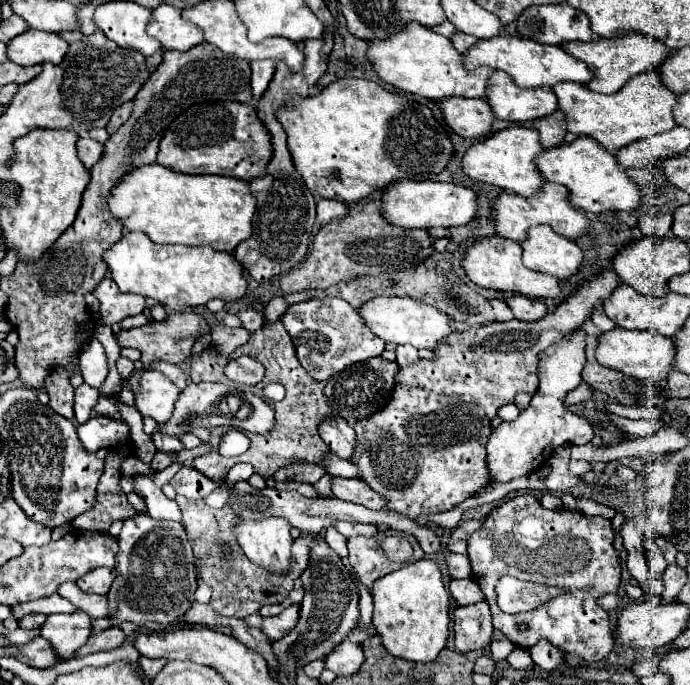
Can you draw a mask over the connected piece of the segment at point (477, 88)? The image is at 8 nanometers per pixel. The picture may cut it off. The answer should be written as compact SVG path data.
M410 22L406 30L390 36L388 40L370 42L366 54L378 76L402 92L416 94L436 102L452 96L486 98L490 74L482 70L468 72L464 66L464 54L452 46L452 40L420 24Z

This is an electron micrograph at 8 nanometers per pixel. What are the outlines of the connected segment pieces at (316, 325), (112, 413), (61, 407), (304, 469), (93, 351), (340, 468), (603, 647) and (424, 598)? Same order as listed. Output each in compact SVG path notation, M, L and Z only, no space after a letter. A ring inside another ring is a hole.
M322 296L308 302L292 304L282 316L282 322L292 336L300 364L310 374L310 378L318 382L328 380L332 374L344 370L350 364L364 362L384 352L386 342L382 338L376 338L376 334L372 334L368 326L364 326L358 310L342 298Z
M101 395L94 410L98 416L108 416L108 418L120 420L120 410L118 410L116 402L110 398Z
M54 368L46 378L46 392L50 396L50 408L68 420L74 420L74 390L62 368Z
M290 464L282 470L278 470L274 474L274 480L278 482L286 482L286 480L296 480L296 482L308 482L308 484L316 484L320 478L324 476L324 470L322 466L316 466L316 464Z
M92 338L90 344L86 344L79 357L79 368L83 381L94 388L100 389L102 382L108 376L108 358L104 346Z
M328 454L328 474L332 476L340 476L340 478L360 478L358 476L358 466L352 464L352 462L346 462L346 460L340 460L338 456L334 454Z
M522 494L490 512L484 526L468 538L468 556L472 562L472 578L490 604L492 624L512 644L532 648L538 640L548 640L562 652L578 654L586 662L598 662L612 650L614 632L610 618L596 606L596 598L618 590L622 572L610 520L588 518L572 510L546 510L534 496ZM504 574L548 586L562 586L564 592L536 610L504 614L496 604L494 592L496 582ZM518 624L526 624L526 630L518 630Z
M422 558L418 562L404 564L400 570L386 574L372 586L374 614L372 626L382 638L382 644L392 656L400 656L412 662L434 662L448 640L448 610L450 592L444 586L442 570L438 562Z

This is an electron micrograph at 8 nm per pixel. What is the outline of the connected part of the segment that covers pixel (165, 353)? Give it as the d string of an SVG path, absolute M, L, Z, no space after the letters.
M176 312L170 314L162 322L150 322L140 328L122 330L118 336L118 344L122 348L138 348L142 352L142 364L150 366L156 360L166 360L172 364L180 364L190 356L194 342L200 338L200 316L190 312Z

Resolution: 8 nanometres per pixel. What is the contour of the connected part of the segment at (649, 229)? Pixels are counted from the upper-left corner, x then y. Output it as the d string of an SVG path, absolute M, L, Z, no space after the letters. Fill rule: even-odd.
M670 214L644 216L640 220L640 230L648 238L666 238L672 230L672 216Z

